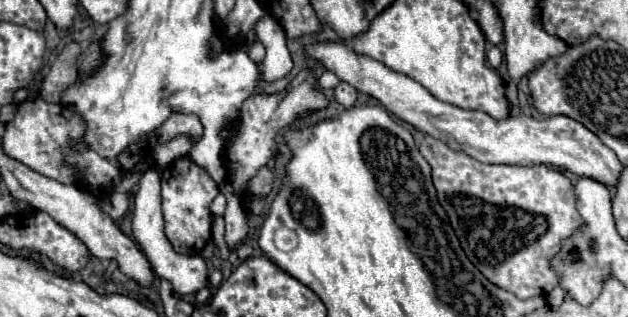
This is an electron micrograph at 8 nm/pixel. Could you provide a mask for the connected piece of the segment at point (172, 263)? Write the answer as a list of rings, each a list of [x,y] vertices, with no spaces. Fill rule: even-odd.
[[[149,168],[147,172],[143,172],[143,176],[139,180],[139,192],[135,194],[135,200],[133,200],[133,236],[139,242],[141,250],[147,254],[147,258],[159,278],[169,280],[177,294],[195,294],[207,286],[207,266],[201,256],[177,254],[171,248],[171,244],[167,242],[167,238],[163,234],[159,182],[161,182],[161,172],[157,168]]]

